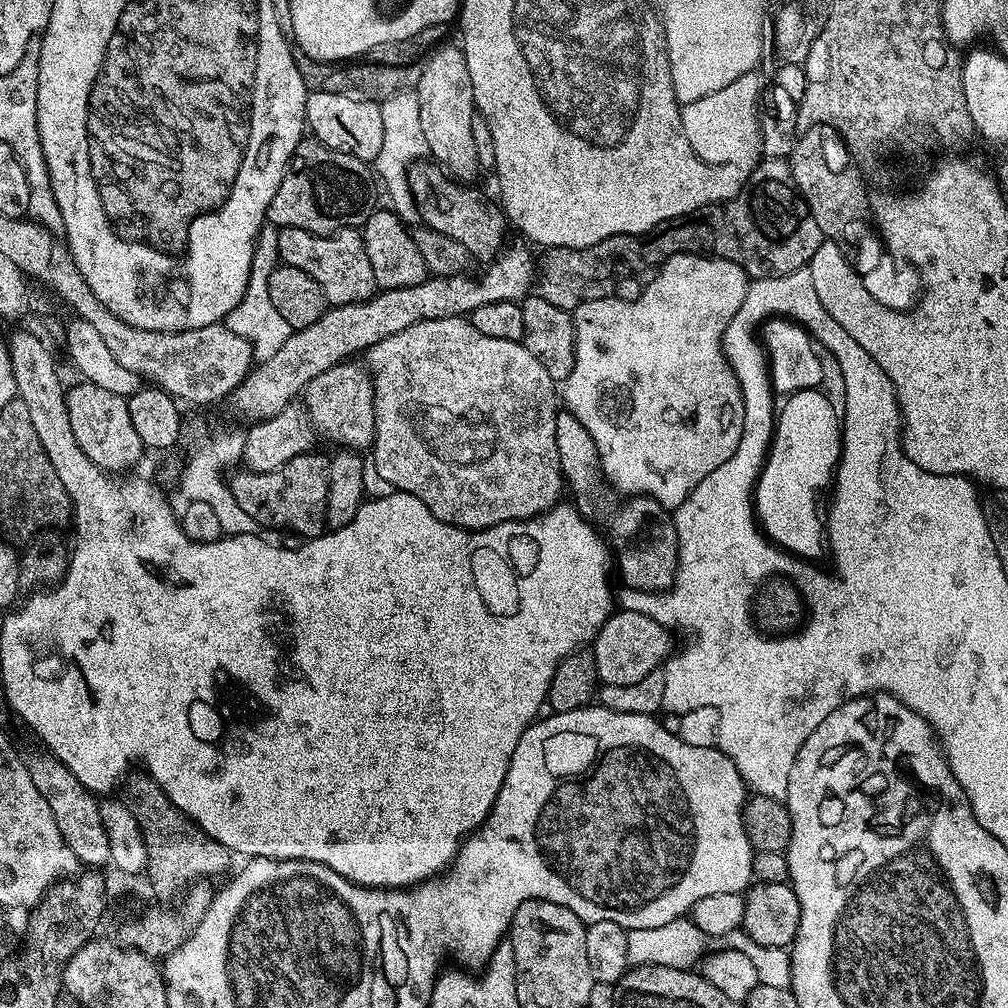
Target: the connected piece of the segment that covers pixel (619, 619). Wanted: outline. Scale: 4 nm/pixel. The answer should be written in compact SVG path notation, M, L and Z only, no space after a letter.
M638 610L632 612L613 611L590 647L596 659L596 674L601 685L630 686L646 678L646 674L657 671L670 655L668 648L669 629L654 622Z

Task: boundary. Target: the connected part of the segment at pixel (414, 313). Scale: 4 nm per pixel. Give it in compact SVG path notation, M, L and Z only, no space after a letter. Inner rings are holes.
M519 243L513 248L505 247L485 267L488 269L481 274L480 280L473 274L438 276L423 280L418 286L377 291L370 299L357 304L329 307L318 322L292 331L270 358L259 361L248 372L230 397L233 410L247 422L265 420L289 407L295 401L292 399L295 396L297 399L318 374L349 358L356 358L359 352L360 355L367 353L368 349L382 342L382 338L390 338L390 334L398 334L398 330L406 330L406 326L434 318L467 317L486 302L523 301L533 287L538 264L534 256L532 260L533 249L527 243Z

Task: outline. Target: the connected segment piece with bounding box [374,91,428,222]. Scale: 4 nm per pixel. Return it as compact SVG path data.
M415 91L399 92L386 98L380 104L380 109L382 110L382 150L378 150L376 155L374 172L377 177L380 175L384 179L386 187L392 188L388 192L389 198L392 199L391 211L395 212L401 220L408 222L411 221L411 216L415 212L417 215L418 212L412 189L409 187L408 167L420 155L423 157L428 150L426 138L422 134L422 118L418 118L418 98Z

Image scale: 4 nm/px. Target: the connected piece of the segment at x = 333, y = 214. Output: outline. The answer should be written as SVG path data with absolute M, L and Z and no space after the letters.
M315 138L301 139L288 159L288 167L284 169L278 190L274 190L274 198L270 198L267 223L276 224L272 226L277 229L297 228L317 234L331 234L342 228L359 229L374 211L371 179L365 161L327 148Z

